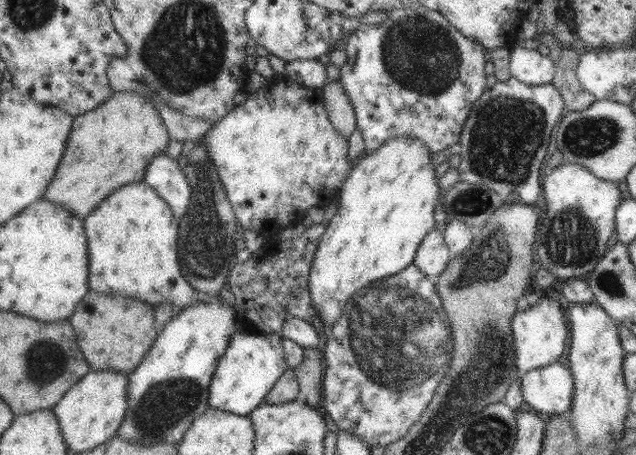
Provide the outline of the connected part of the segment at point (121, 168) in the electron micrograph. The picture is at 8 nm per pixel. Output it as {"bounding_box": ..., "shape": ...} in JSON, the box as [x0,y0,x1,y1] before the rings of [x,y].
{"bounding_box":[42,91,170,219],"shape":[[[112,91],[112,95],[92,111],[73,117],[63,156],[55,169],[54,179],[46,186],[42,197],[63,205],[78,219],[84,219],[97,205],[123,185],[142,181],[146,166],[160,152],[165,152],[170,135],[154,104],[139,93]]]}

